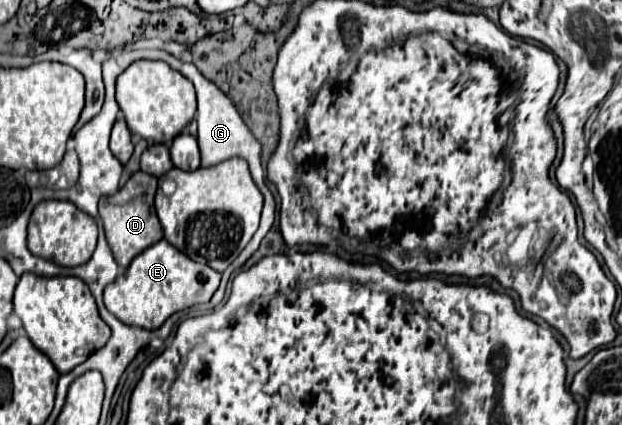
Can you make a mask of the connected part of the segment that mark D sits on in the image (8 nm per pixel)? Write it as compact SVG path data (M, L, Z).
M134 172L130 180L120 188L116 194L102 198L100 202L100 218L104 222L106 240L110 242L110 248L114 252L116 262L122 270L130 266L130 262L148 246L156 244L164 238L156 210L154 210L154 196L158 190L158 178L146 174L146 172Z

